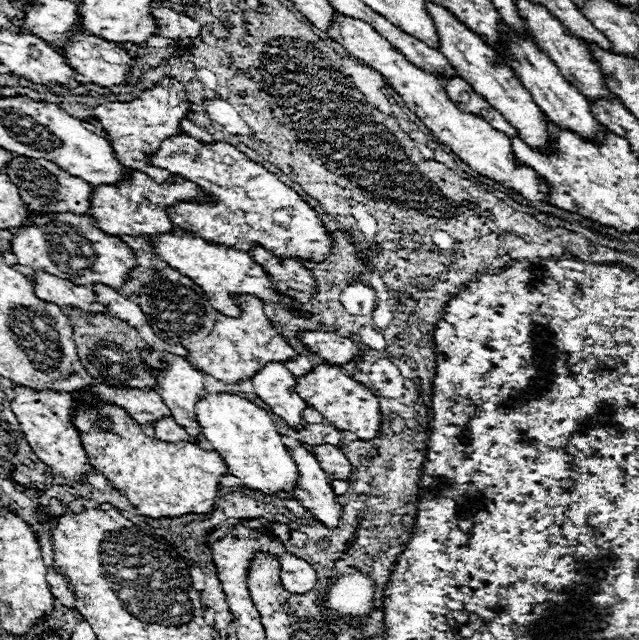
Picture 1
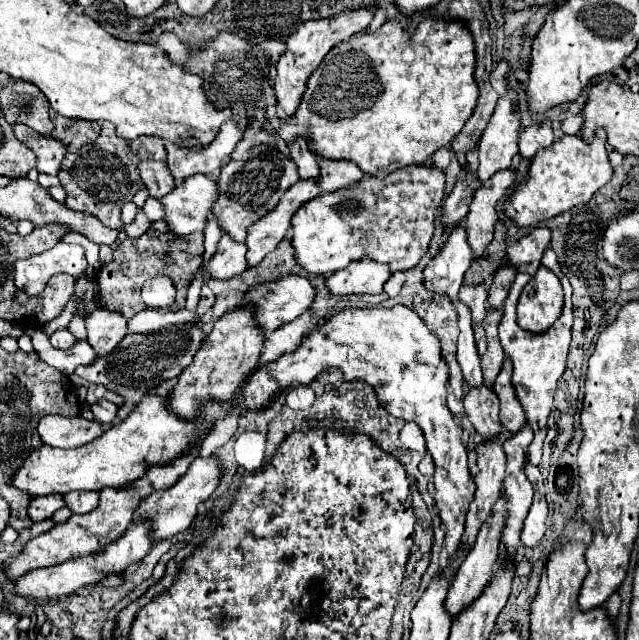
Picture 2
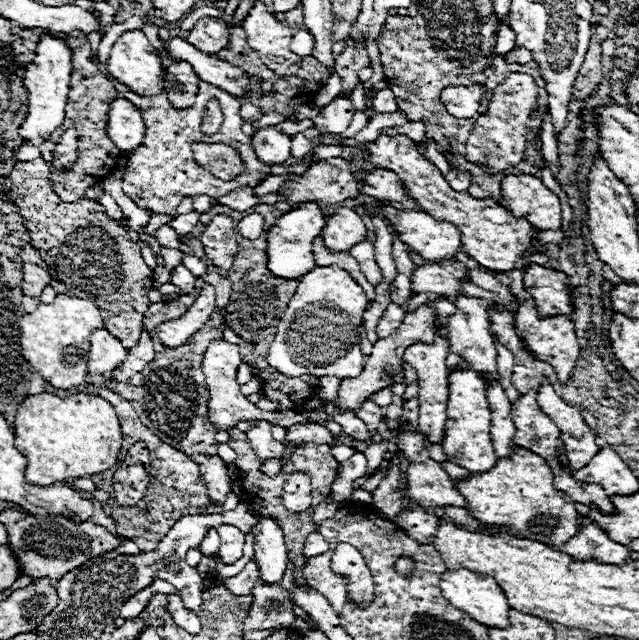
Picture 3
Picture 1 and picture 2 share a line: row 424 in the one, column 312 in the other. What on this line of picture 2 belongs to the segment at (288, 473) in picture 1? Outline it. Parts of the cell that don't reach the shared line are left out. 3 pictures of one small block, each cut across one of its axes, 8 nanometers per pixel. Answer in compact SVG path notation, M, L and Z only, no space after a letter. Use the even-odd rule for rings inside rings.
M408 166L388 174L384 180L374 176L364 176L364 184L356 184L356 188L322 194L308 204L302 204L292 218L292 248L296 262L308 272L316 276L330 276L336 270L342 270L352 260L360 260L368 256L374 262L388 264L392 272L414 268L428 252L430 238L434 234L434 218L436 210L444 198L444 172L434 170L430 166Z

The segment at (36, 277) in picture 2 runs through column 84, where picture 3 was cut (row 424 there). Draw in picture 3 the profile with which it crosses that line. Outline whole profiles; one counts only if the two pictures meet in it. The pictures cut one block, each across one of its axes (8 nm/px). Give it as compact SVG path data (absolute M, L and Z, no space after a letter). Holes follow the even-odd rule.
M260 420L258 426L254 426L252 430L246 432L246 438L248 438L248 442L252 444L252 450L256 452L256 456L258 456L262 462L284 456L284 444L272 438L270 428L272 428L272 424Z

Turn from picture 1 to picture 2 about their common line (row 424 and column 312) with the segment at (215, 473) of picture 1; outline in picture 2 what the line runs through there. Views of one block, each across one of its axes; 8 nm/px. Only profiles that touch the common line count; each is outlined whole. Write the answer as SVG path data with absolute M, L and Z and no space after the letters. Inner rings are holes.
M386 22L376 32L364 30L356 36L352 36L352 40L346 40L344 44L338 44L336 48L332 48L332 52L328 52L324 62L310 76L308 88L302 96L300 106L296 108L296 112L292 116L284 116L284 118L278 120L278 124L276 124L278 128L274 130L274 136L284 140L286 144L296 140L296 138L310 140L308 148L316 156L326 158L326 160L356 162L364 174L370 174L370 176L376 176L376 178L384 178L384 176L392 174L394 170L410 166L410 164L426 164L438 148L450 144L450 140L464 128L466 120L472 116L472 110L474 110L476 100L478 100L478 88L476 88L476 80L472 76L472 64L476 64L476 60L472 60L472 36L468 36L468 28L464 28L460 22L450 22L450 24L446 24L446 22L436 22L436 24L422 22L420 28L414 34L404 32L398 22Z

